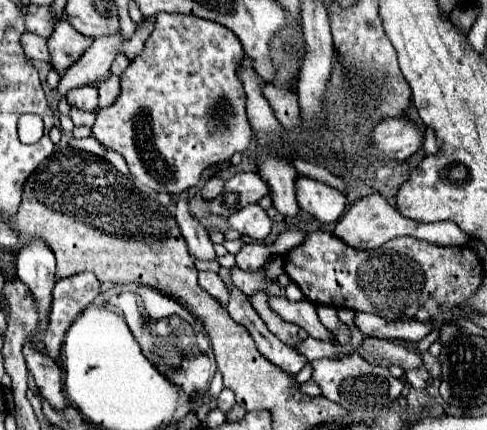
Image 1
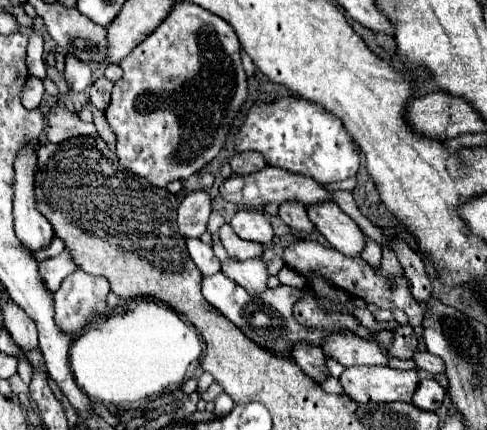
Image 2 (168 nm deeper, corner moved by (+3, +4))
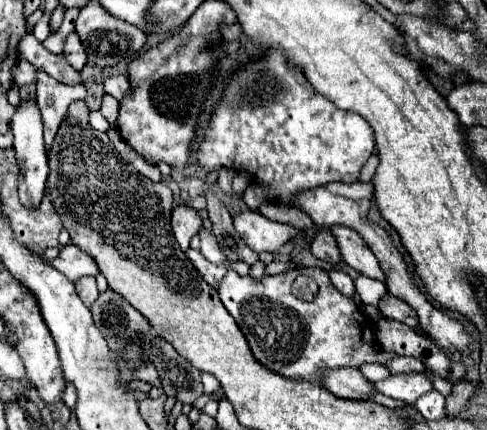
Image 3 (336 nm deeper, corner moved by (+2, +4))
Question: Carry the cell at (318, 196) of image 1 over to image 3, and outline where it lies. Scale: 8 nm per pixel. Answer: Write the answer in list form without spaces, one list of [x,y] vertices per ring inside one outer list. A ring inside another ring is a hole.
[[[332,226],[330,230],[332,230],[332,234],[338,242],[338,250],[340,250],[344,262],[348,262],[348,266],[352,266],[360,274],[366,274],[370,278],[378,278],[384,282],[384,272],[382,272],[376,256],[354,230],[350,230],[346,226]]]

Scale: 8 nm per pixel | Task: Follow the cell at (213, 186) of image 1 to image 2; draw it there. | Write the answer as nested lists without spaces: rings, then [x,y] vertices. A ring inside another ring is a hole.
[[[195,190],[187,194],[177,212],[177,224],[183,238],[199,238],[207,230],[207,220],[211,214],[211,200],[205,190]]]

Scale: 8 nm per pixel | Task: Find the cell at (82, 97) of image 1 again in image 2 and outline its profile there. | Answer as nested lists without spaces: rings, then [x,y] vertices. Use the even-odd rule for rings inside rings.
[[[73,54],[65,56],[67,68],[65,68],[65,80],[73,92],[85,92],[91,86],[91,68],[79,60]]]

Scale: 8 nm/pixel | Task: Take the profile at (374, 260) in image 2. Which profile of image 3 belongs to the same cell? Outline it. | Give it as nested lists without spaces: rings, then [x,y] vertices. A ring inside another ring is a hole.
[[[360,274],[356,278],[356,292],[358,292],[362,304],[378,306],[380,296],[386,294],[386,286],[384,286],[384,282],[378,282],[376,278],[366,278],[364,274]]]

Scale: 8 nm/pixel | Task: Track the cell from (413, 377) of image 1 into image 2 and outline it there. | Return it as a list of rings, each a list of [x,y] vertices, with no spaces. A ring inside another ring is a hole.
[[[423,378],[413,396],[413,404],[421,410],[435,412],[445,398],[445,388],[435,378]]]

